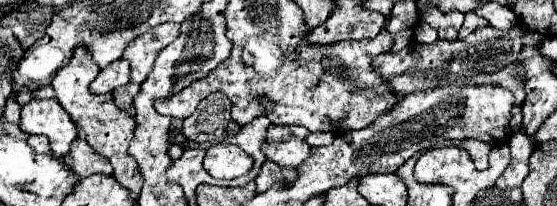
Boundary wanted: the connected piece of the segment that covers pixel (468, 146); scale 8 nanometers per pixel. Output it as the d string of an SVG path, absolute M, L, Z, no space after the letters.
M476 139L448 142L451 142L450 145L466 149L466 151L470 153L470 157L472 157L472 161L474 161L474 165L476 165L478 169L486 169L486 167L488 167L488 155L490 155L492 145L488 145L488 143L484 143L484 141L476 141Z

